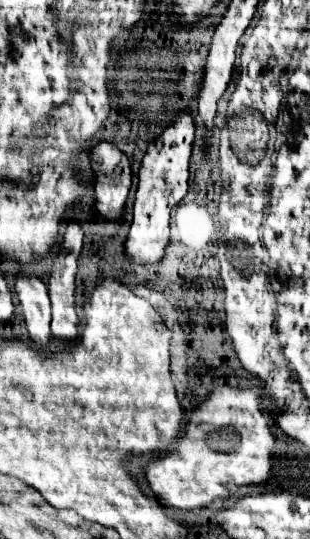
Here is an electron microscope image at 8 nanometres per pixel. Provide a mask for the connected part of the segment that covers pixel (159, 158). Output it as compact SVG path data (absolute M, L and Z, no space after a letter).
M182 112L178 120L168 126L160 138L150 142L138 172L138 190L134 202L134 220L124 244L126 258L136 264L154 264L164 258L170 238L170 210L180 204L188 192L188 162L190 146L194 142L194 122L190 112Z

